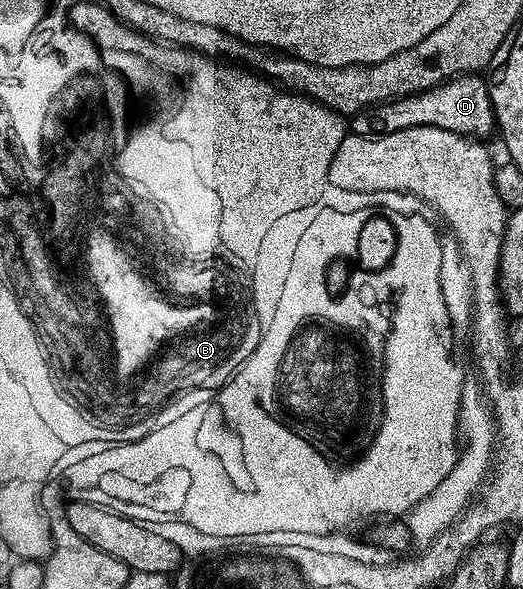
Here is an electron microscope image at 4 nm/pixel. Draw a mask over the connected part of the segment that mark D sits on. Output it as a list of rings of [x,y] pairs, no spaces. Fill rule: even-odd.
[[[478,73],[461,74],[458,78],[448,78],[439,86],[420,94],[409,94],[406,98],[369,106],[359,111],[349,122],[350,133],[366,138],[377,138],[380,134],[392,134],[418,126],[445,128],[454,134],[466,134],[476,140],[486,139],[486,134],[496,129],[495,113],[486,81]]]

